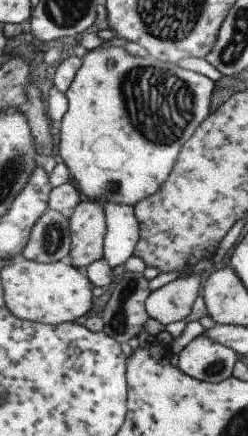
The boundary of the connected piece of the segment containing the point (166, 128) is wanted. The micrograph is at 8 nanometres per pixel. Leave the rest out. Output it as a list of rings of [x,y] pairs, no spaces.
[[[119,46],[97,47],[87,51],[82,60],[83,66],[66,93],[68,112],[59,124],[61,159],[69,168],[78,190],[89,200],[134,206],[159,192],[173,172],[183,144],[193,138],[197,128],[212,114],[216,82],[175,64],[159,62],[153,56],[137,58]]]

